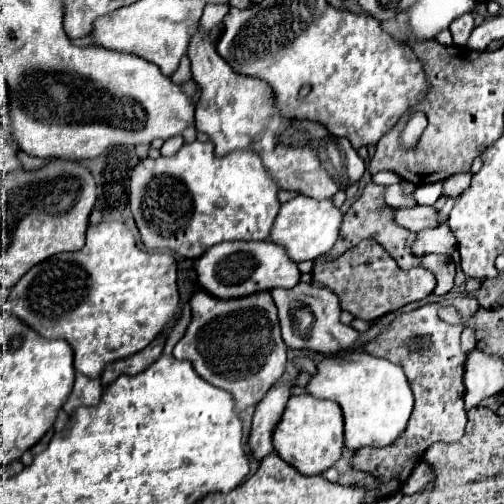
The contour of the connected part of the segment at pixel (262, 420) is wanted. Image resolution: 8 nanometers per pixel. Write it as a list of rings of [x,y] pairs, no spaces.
[[[274,385],[266,397],[256,405],[254,421],[250,427],[250,451],[256,461],[262,461],[266,455],[274,451],[272,447],[272,431],[278,419],[282,417],[284,405],[290,397],[290,387],[288,385]]]

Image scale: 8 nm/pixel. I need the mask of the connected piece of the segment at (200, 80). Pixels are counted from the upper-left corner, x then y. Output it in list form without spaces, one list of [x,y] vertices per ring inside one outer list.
[[[200,23],[190,37],[188,57],[192,61],[194,81],[202,89],[196,105],[196,129],[210,135],[218,157],[230,151],[252,149],[260,155],[266,171],[276,179],[280,189],[312,195],[312,199],[330,199],[338,191],[360,181],[364,161],[346,137],[332,135],[318,121],[284,117],[274,105],[272,89],[260,79],[234,73],[232,67],[220,59],[210,41],[210,33],[204,31]]]

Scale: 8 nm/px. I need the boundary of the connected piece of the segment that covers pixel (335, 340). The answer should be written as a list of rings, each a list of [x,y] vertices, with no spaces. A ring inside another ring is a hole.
[[[298,283],[292,289],[270,291],[278,307],[282,339],[290,349],[312,349],[322,355],[336,355],[354,349],[358,331],[340,323],[340,301],[330,289],[316,289],[310,283]]]

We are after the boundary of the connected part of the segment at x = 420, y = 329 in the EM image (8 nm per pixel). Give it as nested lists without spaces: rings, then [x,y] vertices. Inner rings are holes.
[[[456,297],[440,303],[426,303],[410,313],[402,313],[396,317],[376,339],[368,341],[364,349],[376,357],[384,357],[396,365],[400,365],[410,381],[414,391],[414,411],[406,425],[406,433],[402,433],[394,443],[386,447],[362,447],[350,459],[352,469],[366,471],[380,481],[380,495],[392,497],[396,495],[406,479],[410,477],[416,463],[422,459],[424,451],[436,441],[458,441],[464,435],[466,427],[466,411],[464,411],[464,363],[466,355],[460,349],[460,333],[462,325],[448,325],[440,321],[438,309],[444,305],[454,305],[464,317],[470,317],[478,309],[476,297]],[[414,335],[426,335],[430,339],[430,351],[410,351],[410,343],[414,343]]]

